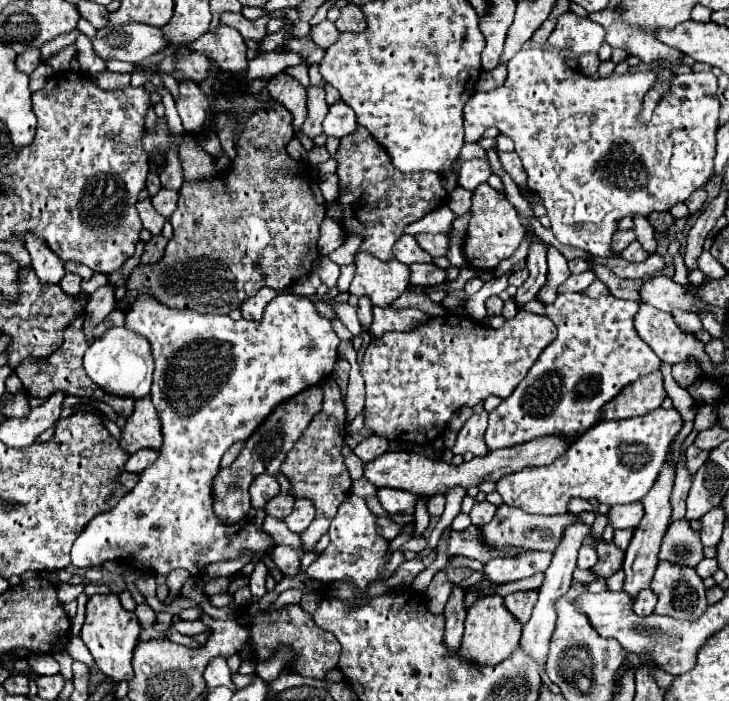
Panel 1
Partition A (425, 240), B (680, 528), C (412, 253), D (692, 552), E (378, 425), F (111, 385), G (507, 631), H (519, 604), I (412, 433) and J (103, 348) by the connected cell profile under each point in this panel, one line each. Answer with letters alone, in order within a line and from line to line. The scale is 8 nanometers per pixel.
A
B D
C
E I
F J
G
H

